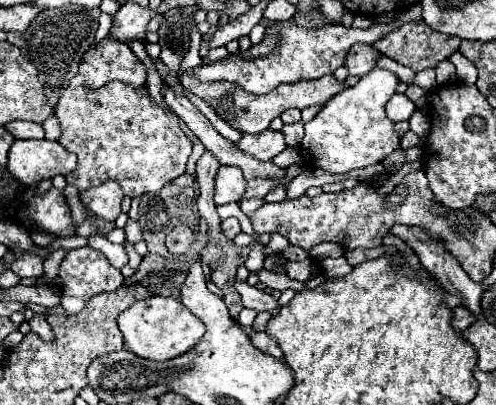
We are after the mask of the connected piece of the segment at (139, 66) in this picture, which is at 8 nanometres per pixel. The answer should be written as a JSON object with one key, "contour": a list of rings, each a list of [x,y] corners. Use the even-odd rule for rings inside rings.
{"contour":[[[110,37],[86,51],[80,63],[80,73],[84,75],[86,85],[92,89],[98,89],[108,81],[124,81],[128,85],[144,85],[146,81],[144,63],[126,43]]]}

